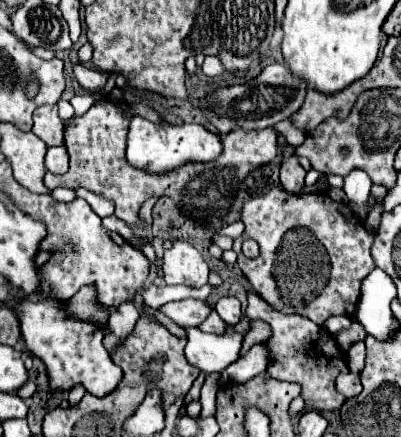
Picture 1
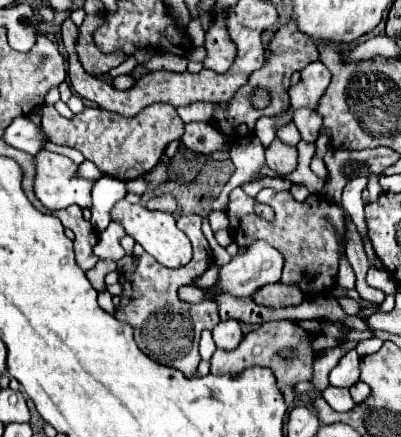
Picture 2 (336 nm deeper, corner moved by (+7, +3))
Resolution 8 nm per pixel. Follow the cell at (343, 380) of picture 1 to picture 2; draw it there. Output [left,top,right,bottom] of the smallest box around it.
[349,381,369,403]

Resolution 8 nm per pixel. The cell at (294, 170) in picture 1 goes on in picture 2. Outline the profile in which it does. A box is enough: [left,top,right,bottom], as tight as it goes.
[265,139,297,177]

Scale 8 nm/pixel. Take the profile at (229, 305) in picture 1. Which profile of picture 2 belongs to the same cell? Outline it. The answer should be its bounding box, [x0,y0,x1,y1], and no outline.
[213,319,243,349]

